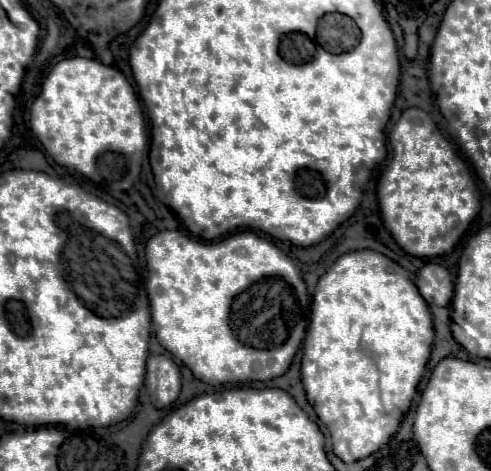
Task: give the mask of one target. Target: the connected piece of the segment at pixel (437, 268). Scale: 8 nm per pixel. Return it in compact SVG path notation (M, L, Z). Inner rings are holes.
M437 263L423 265L415 277L415 285L429 305L449 307L453 297L453 281L445 267Z

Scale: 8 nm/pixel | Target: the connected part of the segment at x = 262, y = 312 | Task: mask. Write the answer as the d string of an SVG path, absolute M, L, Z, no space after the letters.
M242 230L237 233L228 235L221 241L211 241L211 243L203 243L203 241L195 241L185 237L181 231L159 231L157 235L153 235L147 241L145 247L145 255L147 255L147 267L149 267L149 281L147 281L147 293L149 293L149 303L151 303L151 319L157 325L157 339L159 343L175 355L175 359L183 361L197 379L209 383L209 385L221 385L221 383L239 383L239 381L269 381L275 377L281 377L297 349L299 343L303 341L305 329L309 325L309 317L311 317L311 301L307 295L307 287L303 277L299 275L297 267L293 265L291 258L286 255L279 247L275 247L271 241L259 237L257 233L248 230Z

